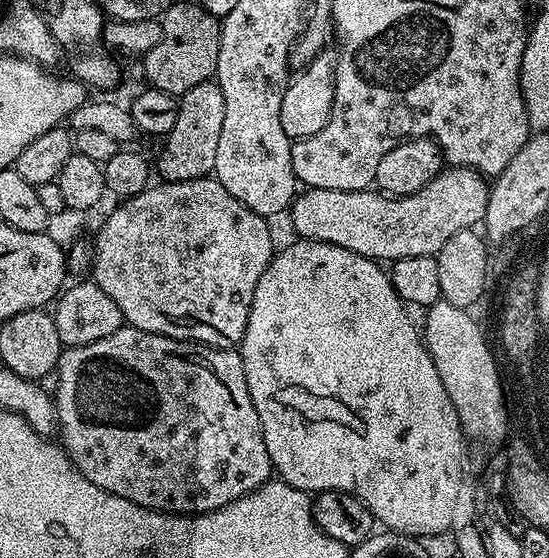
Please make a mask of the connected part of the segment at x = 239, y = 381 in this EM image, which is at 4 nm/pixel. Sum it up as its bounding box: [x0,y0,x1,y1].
[56,326,273,515]

